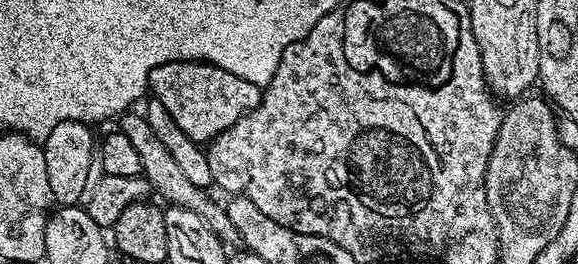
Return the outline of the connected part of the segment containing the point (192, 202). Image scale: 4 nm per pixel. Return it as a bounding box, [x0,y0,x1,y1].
[118,112,239,244]

